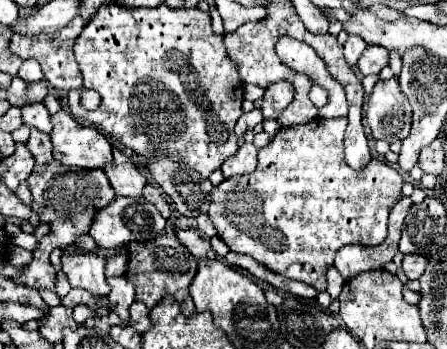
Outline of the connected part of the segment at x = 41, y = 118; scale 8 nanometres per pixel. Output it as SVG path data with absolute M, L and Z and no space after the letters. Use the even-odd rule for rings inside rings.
M40 102L40 104L28 104L22 108L22 120L24 124L32 126L32 128L38 128L46 134L50 134L52 130L52 122L50 122L50 114L46 110L46 106Z

